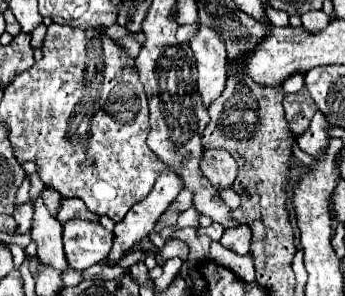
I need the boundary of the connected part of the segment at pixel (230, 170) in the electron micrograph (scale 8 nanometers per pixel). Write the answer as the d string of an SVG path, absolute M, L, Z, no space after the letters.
M204 149L202 161L200 161L200 171L216 189L224 189L234 183L238 169L236 169L234 157L228 151Z

